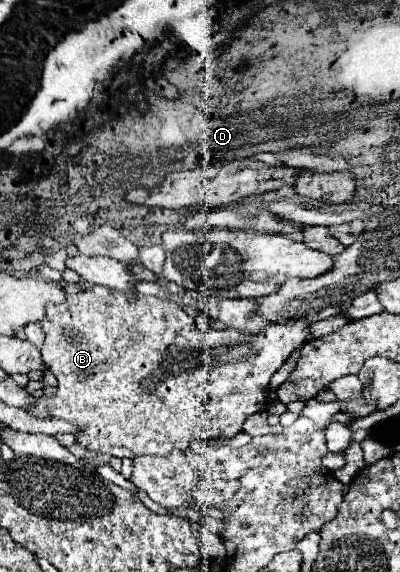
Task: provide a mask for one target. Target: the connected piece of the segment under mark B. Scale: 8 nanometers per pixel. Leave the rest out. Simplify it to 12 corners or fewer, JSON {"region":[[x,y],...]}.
{"region":[[71,298],[25,408],[117,458],[233,438],[309,322]]}

